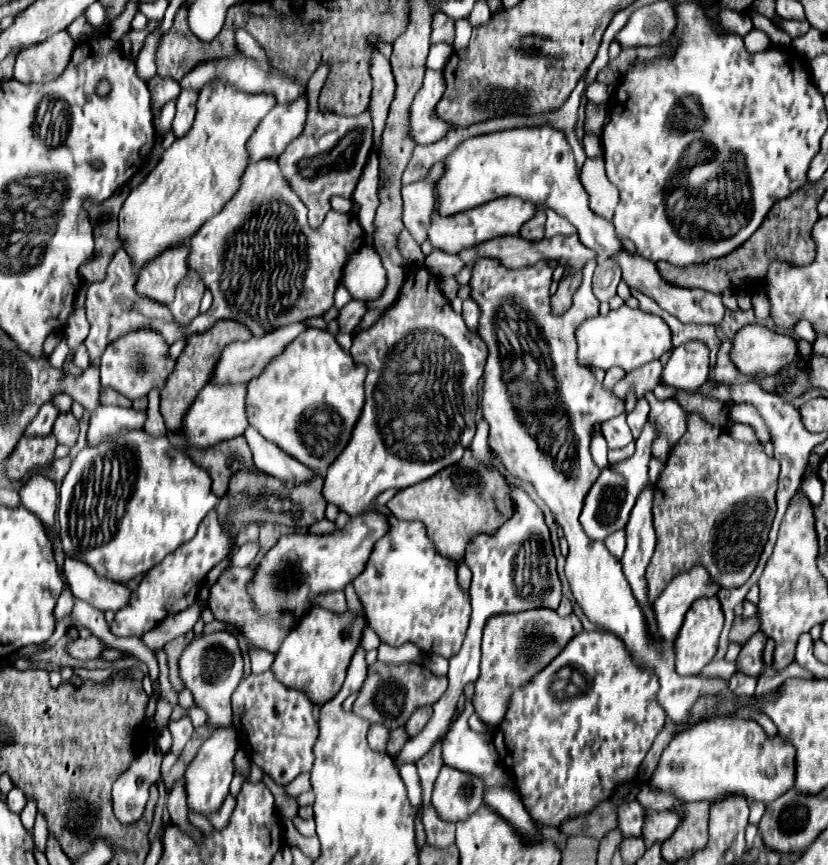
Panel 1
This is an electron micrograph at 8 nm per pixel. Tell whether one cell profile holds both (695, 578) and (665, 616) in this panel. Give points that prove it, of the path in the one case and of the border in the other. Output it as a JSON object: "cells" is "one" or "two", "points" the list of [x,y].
{"cells":"one","points":[[693,591],[672,606],[667,617]]}

